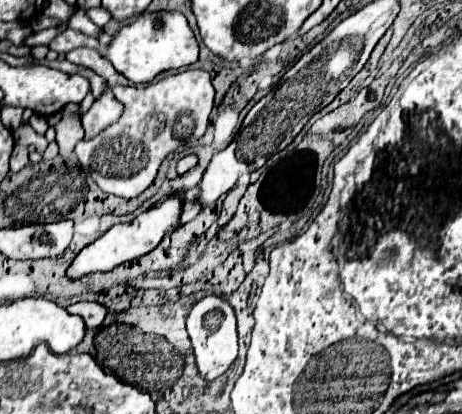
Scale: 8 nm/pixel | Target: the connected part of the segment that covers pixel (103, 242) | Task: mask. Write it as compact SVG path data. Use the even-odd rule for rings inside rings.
M164 197L162 201L158 201L154 207L150 207L148 211L140 213L132 223L126 225L114 225L110 227L104 235L100 235L94 243L86 245L72 261L72 265L66 271L68 279L80 279L84 275L90 273L98 273L98 271L112 271L114 267L132 261L140 255L146 255L148 251L152 251L164 237L164 233L168 229L172 229L176 225L180 217L180 199L174 197Z

